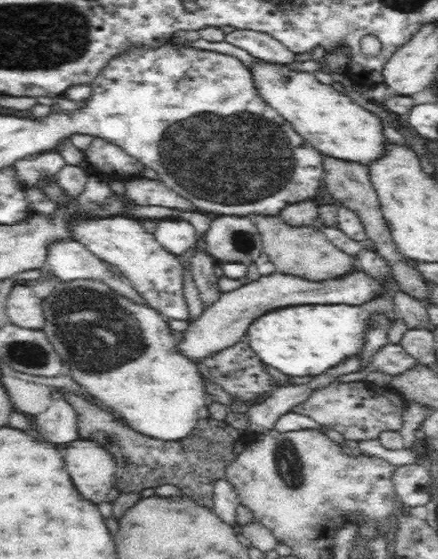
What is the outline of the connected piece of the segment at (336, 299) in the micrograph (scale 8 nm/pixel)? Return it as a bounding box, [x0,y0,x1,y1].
[175,264,397,363]

